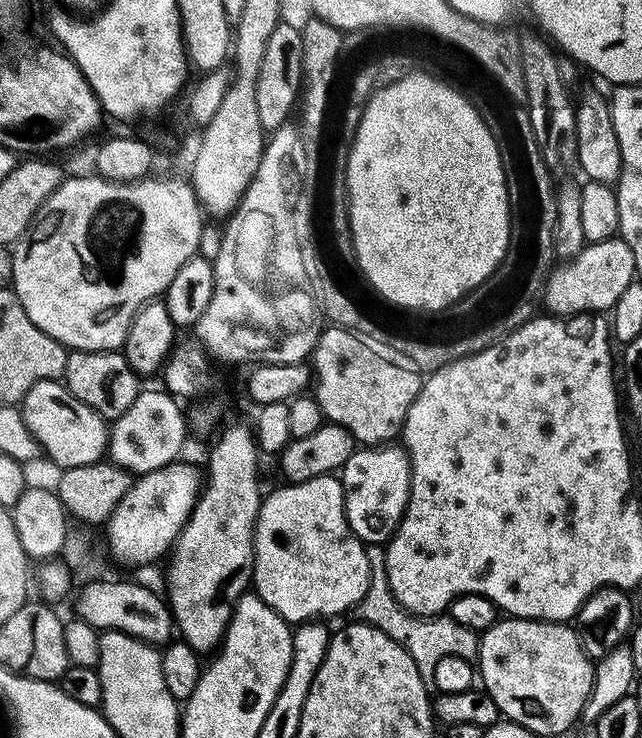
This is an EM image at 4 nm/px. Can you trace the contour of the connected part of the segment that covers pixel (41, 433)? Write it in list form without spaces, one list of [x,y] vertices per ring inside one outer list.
[[[58,380],[38,382],[38,386],[26,394],[22,411],[30,434],[40,444],[41,453],[45,457],[49,456],[60,470],[94,466],[109,455],[109,421],[90,410],[90,406],[78,402],[78,398],[70,394],[67,384]]]

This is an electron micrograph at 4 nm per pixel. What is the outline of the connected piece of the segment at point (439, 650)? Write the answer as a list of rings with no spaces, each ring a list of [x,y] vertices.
[[[383,544],[367,545],[368,557],[370,558],[370,590],[366,590],[366,598],[362,598],[358,609],[359,619],[365,624],[374,626],[386,634],[410,658],[414,658],[414,666],[418,666],[418,674],[422,674],[424,683],[431,686],[434,682],[434,670],[442,658],[457,656],[463,660],[475,661],[480,655],[480,636],[472,632],[466,626],[454,622],[451,615],[442,616],[415,616],[410,614],[394,598],[394,590],[390,590],[390,578],[386,570],[386,558],[388,549]]]

